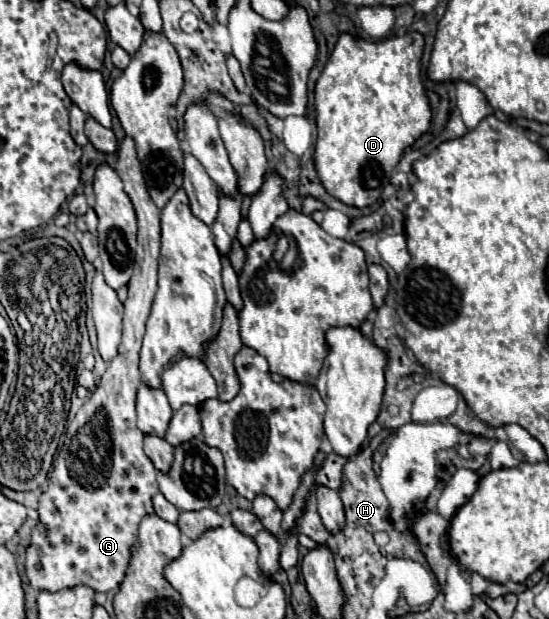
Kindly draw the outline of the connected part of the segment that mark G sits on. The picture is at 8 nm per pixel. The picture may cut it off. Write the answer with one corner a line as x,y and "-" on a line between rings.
125,137
123,143
119,145
117,155
119,155
117,171
125,183
125,191
131,197
139,221
139,233
137,233
139,245
137,245
133,275
129,279
129,297
125,301
123,343
119,345
117,357
111,361
109,369
101,377
93,395
77,411
75,419
67,425
63,449
55,455
53,469
49,473
47,491
39,497
39,523
35,525
35,531
31,531
31,543
25,551
25,573
29,577
31,587
51,593
75,585
85,585
101,593
117,589
125,577
131,547
137,541
137,527
145,515
153,513
151,497
159,491
155,479
157,471
151,459
143,451
143,433
135,425
135,395
141,383
139,347
143,341
143,327
147,323
147,315
151,313
151,303
157,291
157,265
159,265
159,249
161,249
159,209
155,207
155,203
151,201
145,189
141,163
135,151
135,141
131,137

